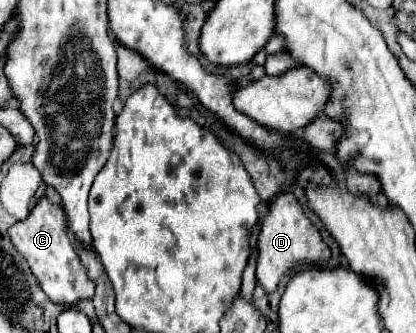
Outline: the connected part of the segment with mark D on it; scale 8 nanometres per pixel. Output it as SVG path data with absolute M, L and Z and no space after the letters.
M284 192L278 194L270 206L268 214L264 216L260 224L260 236L258 236L258 266L256 266L256 280L258 284L270 294L276 290L280 278L290 272L296 264L302 262L318 262L330 258L330 248L322 242L320 232L316 226L308 220L308 216L302 212L298 200L294 194Z

